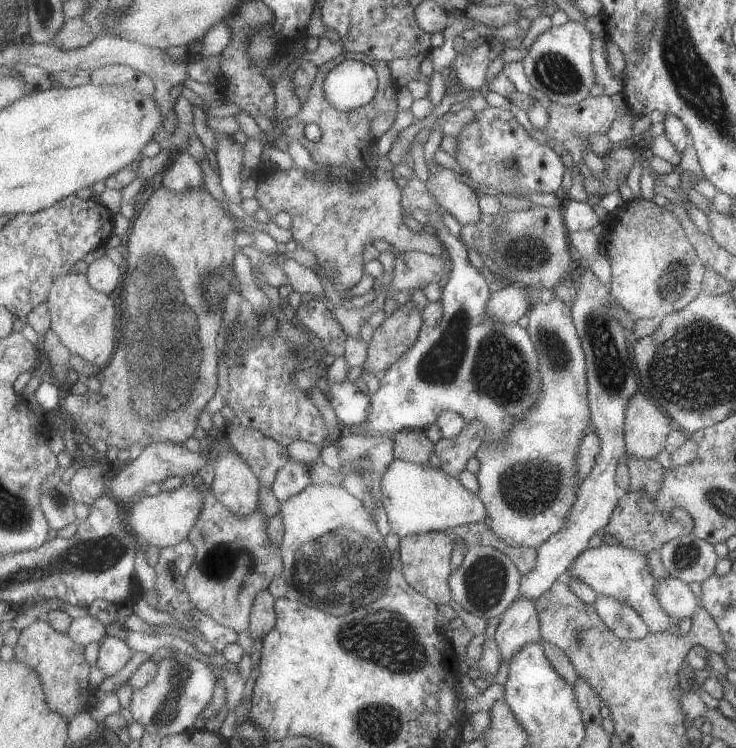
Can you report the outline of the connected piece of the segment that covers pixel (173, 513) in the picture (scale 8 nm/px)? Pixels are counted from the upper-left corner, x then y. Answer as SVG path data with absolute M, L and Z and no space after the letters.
M197 478L188 481L173 492L161 491L158 495L149 496L143 494L136 502L124 508L127 526L131 532L139 536L141 543L146 546L157 546L161 550L170 546L177 546L181 541L190 538L191 530L199 520L203 510L203 494L201 484Z

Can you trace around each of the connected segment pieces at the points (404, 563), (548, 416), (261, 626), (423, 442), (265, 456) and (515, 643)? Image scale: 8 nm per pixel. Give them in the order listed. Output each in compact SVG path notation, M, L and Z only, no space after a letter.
M444 531L410 534L399 539L399 558L405 582L435 606L448 604L451 599L447 578L450 574L449 556L453 544L451 534Z
M557 295L547 304L530 305L527 311L528 332L531 344L537 353L537 370L541 390L531 406L521 418L513 418L513 426L505 438L505 444L489 446L487 442L474 452L479 464L475 474L478 482L477 498L485 507L485 526L496 538L509 546L509 550L522 548L537 548L547 538L553 536L571 512L575 502L575 492L581 482L577 482L575 470L575 456L579 450L579 442L590 428L591 410L587 404L586 366L583 350L577 336L570 308L567 308Z
M269 589L259 592L255 598L254 609L251 614L250 635L253 640L264 638L275 628L278 616L275 612L275 598Z
M413 429L408 431L400 430L394 432L392 438L394 441L393 453L395 459L415 464L428 464L430 461L434 461L434 443L425 436L424 431L414 431Z
M242 424L233 427L228 433L228 438L230 439L231 446L239 451L245 462L251 466L251 470L254 470L255 474L258 474L260 482L260 503L258 504L258 508L261 508L261 512L267 516L267 525L268 522L277 522L277 520L281 522L281 516L279 516L282 508L281 501L274 493L273 486L279 470L291 460L289 450L287 450L286 446L281 446L274 438L265 436L260 430L255 430Z
M519 596L499 617L493 640L499 649L501 664L509 663L519 648L542 641L533 600Z

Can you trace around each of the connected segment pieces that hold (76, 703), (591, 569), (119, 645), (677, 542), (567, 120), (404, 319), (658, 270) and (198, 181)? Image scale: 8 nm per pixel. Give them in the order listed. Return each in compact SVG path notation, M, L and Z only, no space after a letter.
M43 617L20 631L19 642L13 650L19 662L29 664L41 676L43 692L51 710L62 714L69 722L83 710L90 712L93 688L89 684L89 676L93 665L87 660L86 646L78 645L69 633L61 634L55 630Z
M602 544L592 549L585 549L574 562L571 562L565 570L566 576L577 578L581 584L590 586L595 594L601 596L611 596L617 602L622 602L630 606L641 617L641 620L647 625L649 633L668 632L671 618L659 606L653 588L657 579L651 576L647 570L647 559L645 555L635 554L631 548L623 548L621 545Z
M106 635L99 641L101 650L97 667L106 675L113 677L121 668L127 666L134 650L121 638Z
M692 532L668 540L659 548L659 557L668 576L700 584L715 570L718 557L713 545L697 538Z
M587 96L581 102L575 103L573 106L561 106L550 102L546 108L548 121L543 129L558 146L558 151L567 150L571 155L572 162L579 168L584 168L583 152L591 152L589 148L589 138L592 135L607 134L613 120L618 118L615 110L615 104L608 96Z
M413 300L399 305L373 330L362 370L380 377L396 358L403 356L415 344L421 327L421 313L415 309Z
M641 199L629 200L608 214L601 238L610 271L609 294L631 318L661 320L699 296L706 268L681 224L664 207Z
M179 151L173 158L174 164L163 172L162 184L179 194L191 188L205 186L205 174L201 164L189 152Z

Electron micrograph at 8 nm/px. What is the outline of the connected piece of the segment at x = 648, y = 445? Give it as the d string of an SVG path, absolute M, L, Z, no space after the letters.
M639 389L625 406L623 442L627 455L639 460L656 459L674 427L670 418Z

